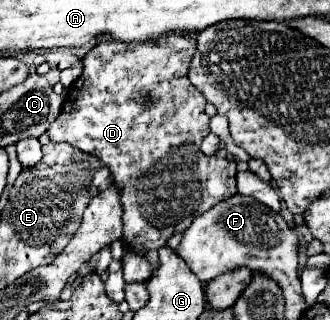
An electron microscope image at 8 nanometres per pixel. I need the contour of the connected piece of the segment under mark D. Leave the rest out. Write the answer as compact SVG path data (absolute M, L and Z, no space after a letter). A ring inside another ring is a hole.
M103 36L99 40L97 46L93 46L85 56L83 56L83 74L71 84L69 94L63 102L61 114L59 118L49 126L49 136L53 142L67 142L87 154L99 156L113 172L113 180L119 188L121 194L121 204L123 204L123 236L125 240L129 240L129 244L137 244L137 248L141 248L141 252L149 252L149 250L157 250L159 246L163 246L167 242L167 238L145 238L145 234L153 228L175 228L175 232L185 232L191 222L201 216L203 212L207 212L211 206L215 206L217 202L237 194L235 188L235 162L229 160L213 160L211 156L205 156L201 152L201 140L209 134L209 116L205 114L205 96L189 82L188 74L191 64L191 58L197 50L197 38L195 36L165 36L165 40L157 40L157 44L121 44L117 40L113 40L111 36Z

